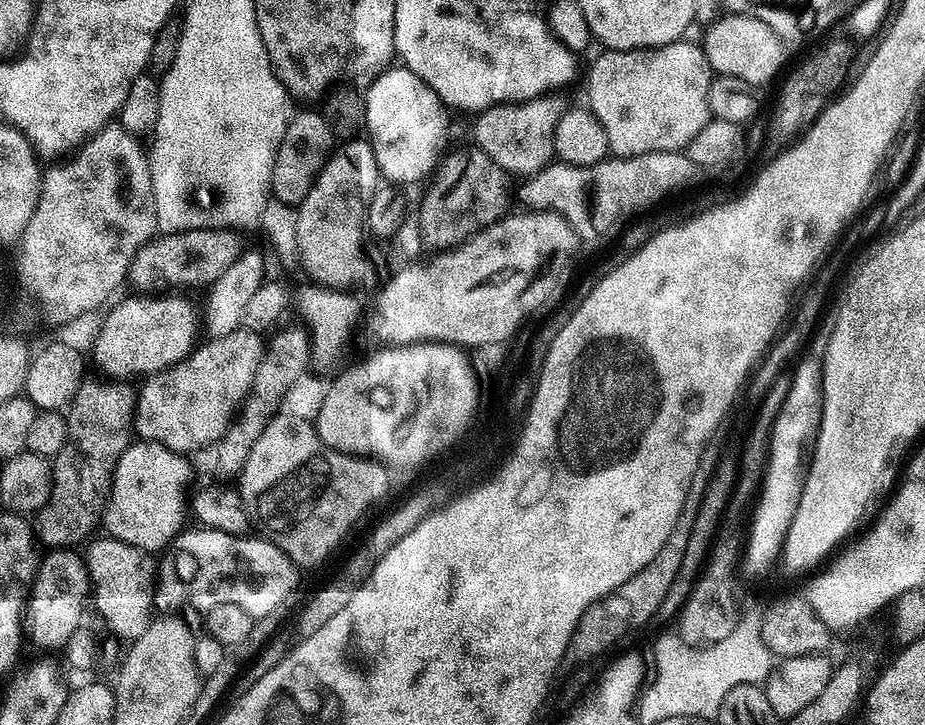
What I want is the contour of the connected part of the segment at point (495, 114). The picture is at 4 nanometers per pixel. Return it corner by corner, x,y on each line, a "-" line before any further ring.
562,95
535,96
532,100
521,100
519,104
496,104
487,108
475,117
475,147
481,148
505,174
527,178
541,172
547,164
553,163
554,130
558,130
562,114
570,107
570,101

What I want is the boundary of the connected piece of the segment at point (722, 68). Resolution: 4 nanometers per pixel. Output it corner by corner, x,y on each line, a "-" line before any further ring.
721,14
704,28
702,47
711,71
718,76
742,78
742,82
761,86
784,64
785,41
777,38
766,22
735,14

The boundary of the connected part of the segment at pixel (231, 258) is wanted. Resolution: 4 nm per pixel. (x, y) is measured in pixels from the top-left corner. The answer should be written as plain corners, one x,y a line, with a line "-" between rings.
195,228
189,232
169,231
157,235
138,250
128,271
133,289
144,294
156,294
161,290
188,290
199,283
211,286
246,250
246,244
235,228

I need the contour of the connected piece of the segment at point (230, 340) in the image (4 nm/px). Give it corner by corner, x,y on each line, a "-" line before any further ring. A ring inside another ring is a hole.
247,330
212,336
209,341
193,348
182,362
141,383
144,385
136,392
136,412
132,415
134,432
140,440
189,454
195,448
215,445
224,435
230,425
228,419
224,421
228,407
239,405
251,393
265,341
261,333

